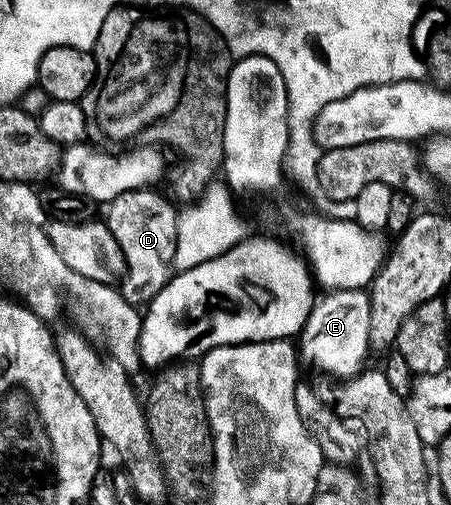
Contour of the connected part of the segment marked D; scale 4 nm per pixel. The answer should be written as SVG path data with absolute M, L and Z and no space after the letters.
M142 188L123 191L107 206L108 226L125 258L119 291L130 304L138 308L152 302L154 296L169 283L171 263L176 252L178 207L168 197L165 199L153 190Z

